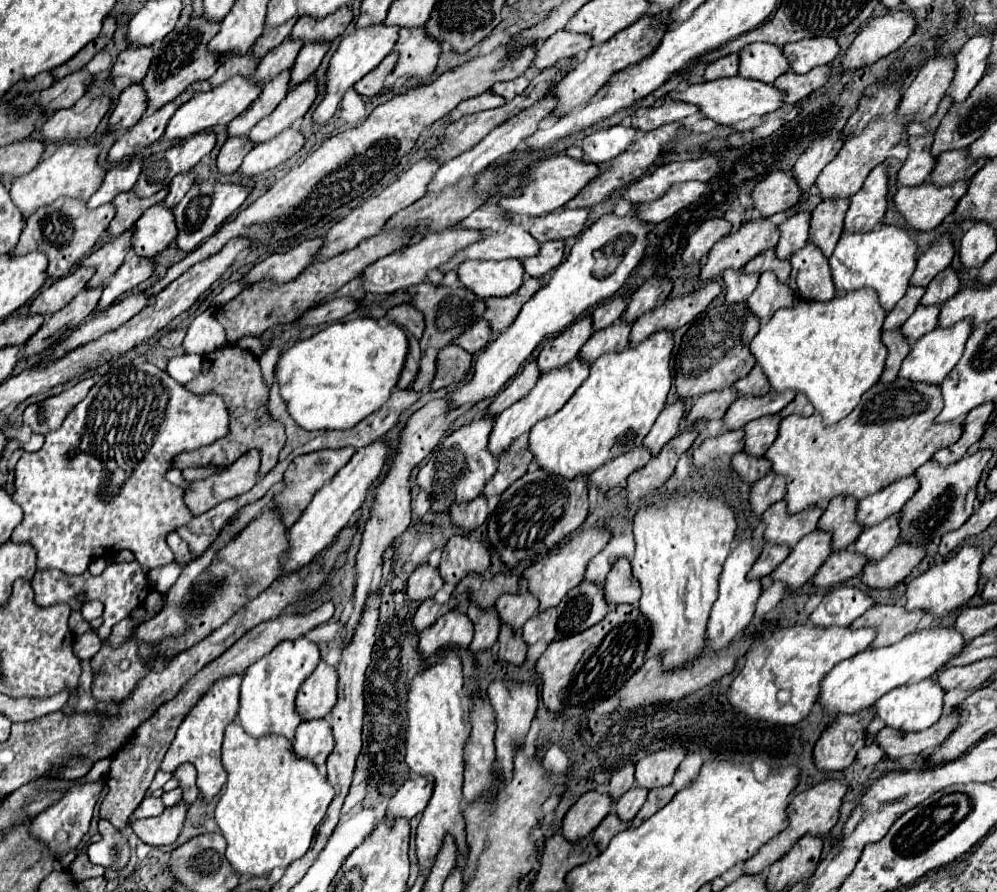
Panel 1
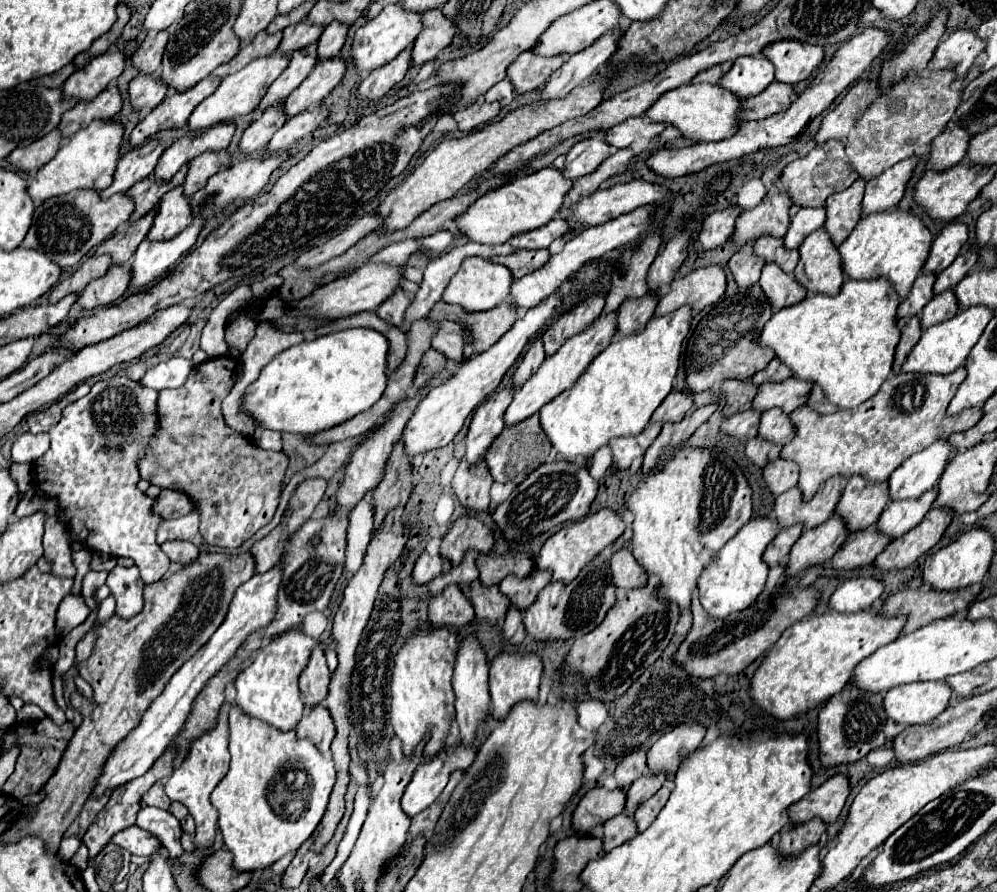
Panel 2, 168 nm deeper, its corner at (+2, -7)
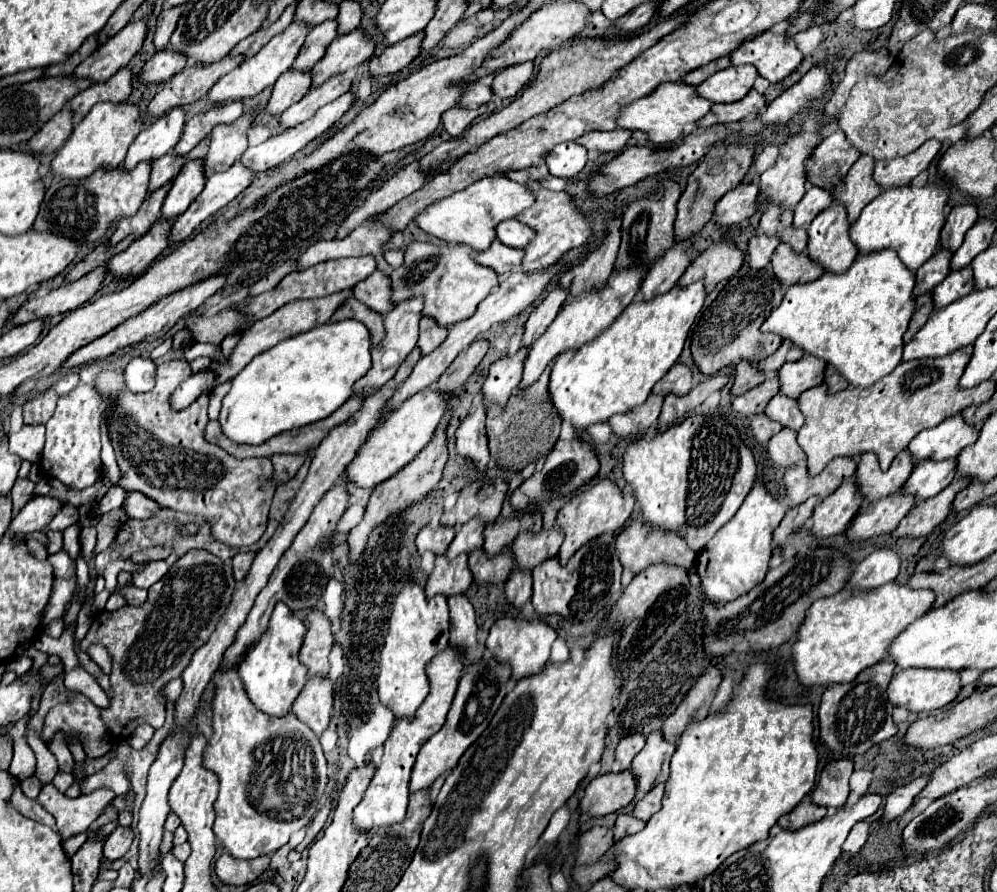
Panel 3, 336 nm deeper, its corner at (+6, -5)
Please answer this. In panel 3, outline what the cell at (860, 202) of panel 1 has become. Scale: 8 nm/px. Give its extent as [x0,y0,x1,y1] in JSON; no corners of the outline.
[875,140,941,190]

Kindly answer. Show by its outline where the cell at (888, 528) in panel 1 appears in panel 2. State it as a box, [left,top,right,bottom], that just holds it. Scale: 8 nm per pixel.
[875,488,935,540]

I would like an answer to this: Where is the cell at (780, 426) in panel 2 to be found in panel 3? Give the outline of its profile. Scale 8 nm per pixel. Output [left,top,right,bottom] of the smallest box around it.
[765,394,805,430]

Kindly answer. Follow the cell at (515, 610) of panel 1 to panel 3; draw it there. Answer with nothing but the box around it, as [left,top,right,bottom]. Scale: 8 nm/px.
[513,524,563,568]

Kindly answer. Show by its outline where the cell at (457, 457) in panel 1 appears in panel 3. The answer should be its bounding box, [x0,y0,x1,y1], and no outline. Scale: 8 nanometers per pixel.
[483,346,529,404]

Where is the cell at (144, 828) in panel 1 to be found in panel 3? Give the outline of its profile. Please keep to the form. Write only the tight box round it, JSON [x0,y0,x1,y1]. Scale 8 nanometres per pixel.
[103,826,133,862]

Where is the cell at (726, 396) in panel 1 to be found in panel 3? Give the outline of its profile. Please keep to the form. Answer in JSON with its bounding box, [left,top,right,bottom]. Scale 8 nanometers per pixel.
[731,360,767,396]

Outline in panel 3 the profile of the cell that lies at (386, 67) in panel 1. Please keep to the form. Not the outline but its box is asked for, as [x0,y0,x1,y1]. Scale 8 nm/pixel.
[369,30,425,76]

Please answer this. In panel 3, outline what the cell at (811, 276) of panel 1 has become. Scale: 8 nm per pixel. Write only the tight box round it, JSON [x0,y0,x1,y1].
[807,204,859,272]

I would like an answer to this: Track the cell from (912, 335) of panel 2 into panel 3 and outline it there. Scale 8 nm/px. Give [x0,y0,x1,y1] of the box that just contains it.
[905,292,935,344]

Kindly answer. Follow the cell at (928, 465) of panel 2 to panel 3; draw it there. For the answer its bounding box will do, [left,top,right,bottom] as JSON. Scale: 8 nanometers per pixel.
[909,412,979,464]

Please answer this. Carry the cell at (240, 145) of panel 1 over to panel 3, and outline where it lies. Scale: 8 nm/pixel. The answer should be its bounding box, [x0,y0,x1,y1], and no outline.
[267,70,311,114]

